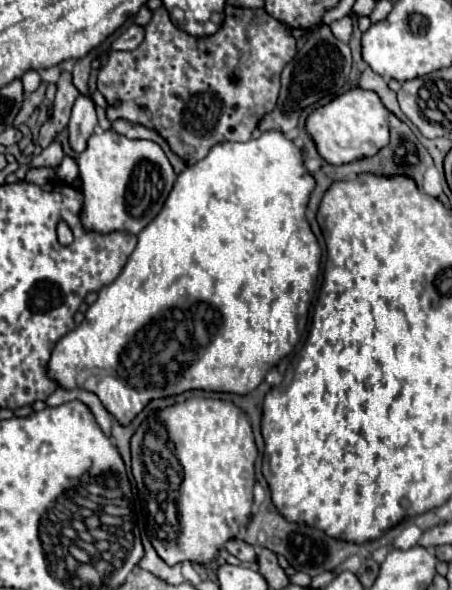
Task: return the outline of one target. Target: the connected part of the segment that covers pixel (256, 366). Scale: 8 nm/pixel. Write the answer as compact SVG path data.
M266 131L258 139L250 139L246 143L220 143L206 155L206 159L196 165L188 165L176 179L174 189L170 191L162 211L156 219L138 235L138 245L130 255L124 271L112 283L100 289L98 299L86 311L84 321L72 333L66 333L54 347L52 357L48 361L48 377L60 389L86 389L94 393L104 409L120 423L130 425L132 419L154 399L174 397L186 391L216 391L216 393L234 393L246 397L252 393L268 375L272 367L276 367L300 341L306 321L308 307L314 295L314 285L320 269L320 245L306 223L306 203L308 195L314 189L312 175L306 173L302 163L302 153L288 141L280 131Z

